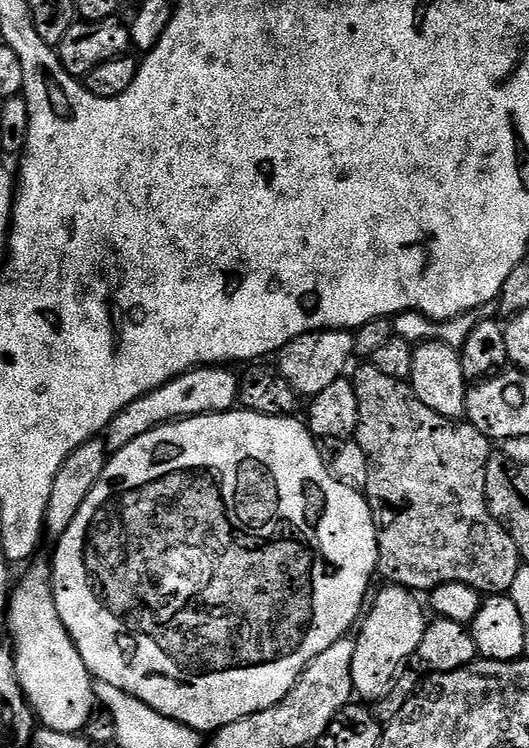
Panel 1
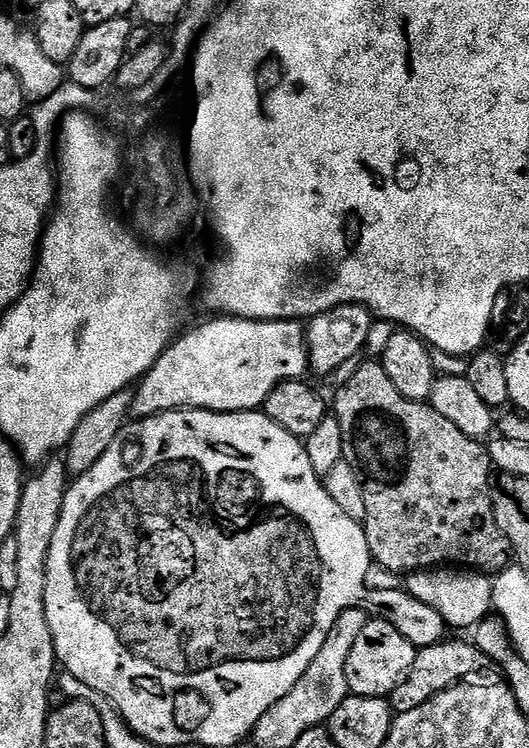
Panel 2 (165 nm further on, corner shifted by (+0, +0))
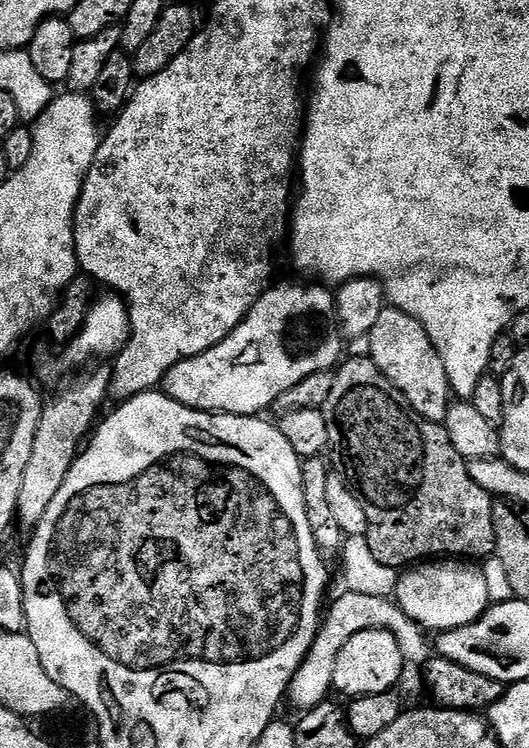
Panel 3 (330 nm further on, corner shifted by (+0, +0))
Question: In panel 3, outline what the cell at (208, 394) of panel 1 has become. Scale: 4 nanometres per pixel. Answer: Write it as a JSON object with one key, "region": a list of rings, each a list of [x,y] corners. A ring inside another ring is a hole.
{"region":[[[308,283],[312,284],[305,288],[300,284],[280,284],[277,288],[272,286],[265,290],[244,321],[226,339],[218,342],[218,346],[194,358],[180,360],[178,366],[168,371],[162,385],[164,395],[187,408],[197,408],[199,412],[254,416],[263,413],[263,408],[271,409],[279,396],[298,386],[302,378],[310,378],[310,374],[319,372],[332,372],[345,355],[346,343],[336,319],[336,298],[323,283]]]}

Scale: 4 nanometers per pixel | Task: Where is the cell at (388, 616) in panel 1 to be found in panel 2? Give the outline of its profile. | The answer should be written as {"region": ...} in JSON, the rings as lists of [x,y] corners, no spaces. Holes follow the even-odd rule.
{"region":[[[369,619],[362,634],[358,634],[358,642],[354,642],[354,650],[350,650],[350,658],[346,658],[349,693],[353,696],[391,697],[393,690],[406,682],[417,651],[417,647],[407,641],[390,622]]]}

